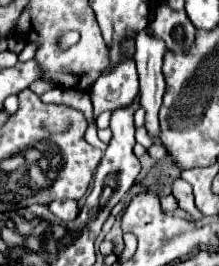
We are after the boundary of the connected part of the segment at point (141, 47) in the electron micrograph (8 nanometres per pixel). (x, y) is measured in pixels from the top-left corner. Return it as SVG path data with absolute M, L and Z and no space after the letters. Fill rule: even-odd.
M144 30L136 38L136 66L140 76L140 104L146 110L146 128L158 138L158 110L164 94L164 62L166 46L156 36L148 36Z

